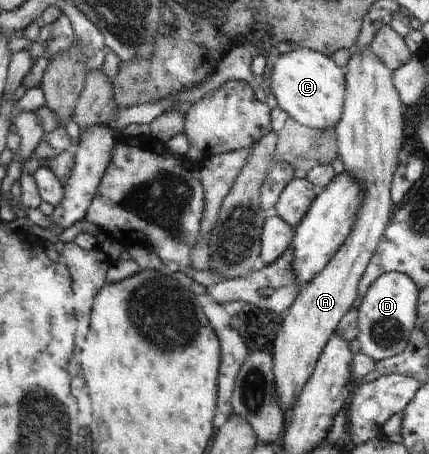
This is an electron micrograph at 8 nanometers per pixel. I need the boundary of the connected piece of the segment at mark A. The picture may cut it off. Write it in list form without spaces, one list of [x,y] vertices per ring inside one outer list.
[[[369,46],[351,50],[345,70],[346,98],[342,111],[342,118],[335,126],[337,136],[337,154],[344,164],[345,172],[350,172],[360,184],[364,192],[362,208],[358,208],[358,216],[354,222],[352,232],[346,238],[346,242],[334,254],[334,258],[318,273],[306,286],[300,289],[296,300],[282,315],[279,331],[274,339],[273,373],[276,384],[276,396],[282,410],[282,416],[287,417],[288,412],[294,408],[294,402],[298,400],[298,394],[302,392],[304,384],[310,380],[322,349],[326,346],[330,336],[335,332],[336,326],[342,316],[352,309],[352,304],[358,296],[358,283],[364,274],[380,238],[386,230],[391,212],[394,210],[391,200],[391,186],[398,164],[398,154],[407,145],[406,114],[408,107],[400,100],[396,86],[392,80],[392,71],[386,68],[381,60],[370,52]]]

